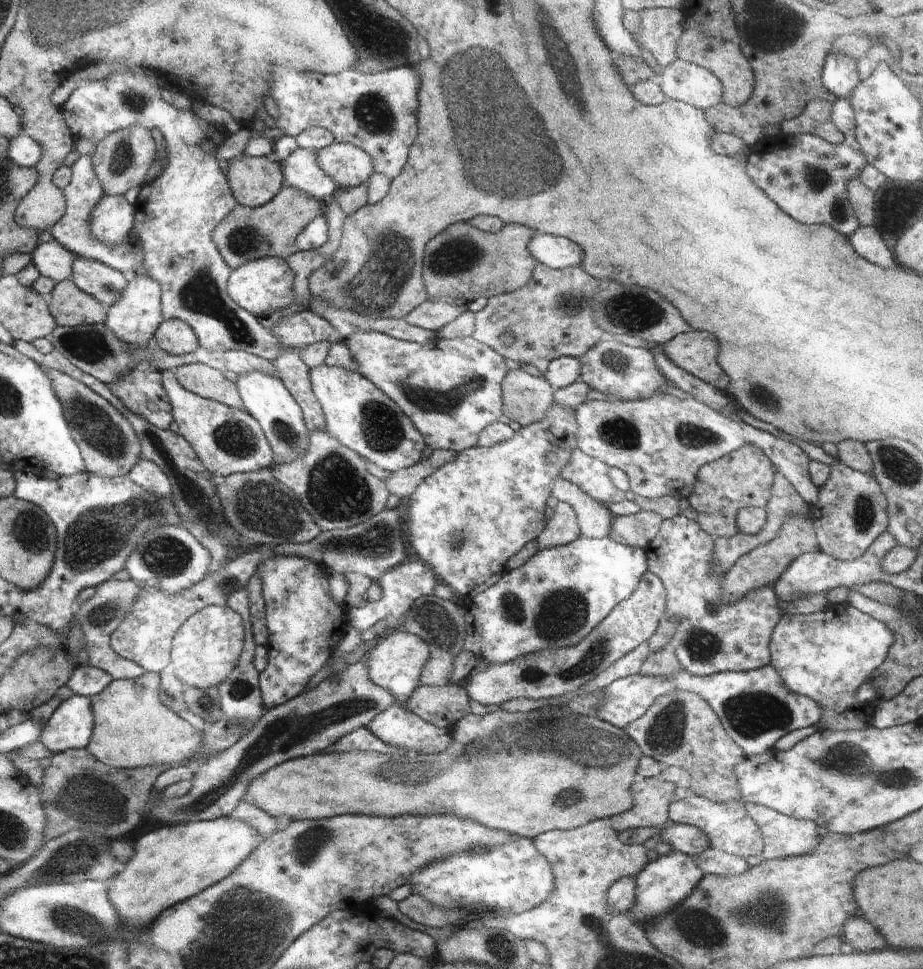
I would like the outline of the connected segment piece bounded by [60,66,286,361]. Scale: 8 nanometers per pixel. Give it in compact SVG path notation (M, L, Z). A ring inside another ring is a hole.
M122 66L122 68L118 68L118 70L114 70L108 78L104 78L101 80L90 80L86 83L82 82L79 86L70 94L68 100L64 102L60 106L60 109L63 114L63 119L66 121L68 128L72 130L73 134L76 138L86 138L94 140L94 142L102 142L106 138L106 136L110 136L114 131L121 131L123 128L130 128L133 126L139 126L142 128L147 128L150 131L158 130L162 132L162 136L164 136L164 140L166 140L167 144L167 165L164 168L164 172L160 174L153 180L144 183L140 187L140 192L138 194L138 200L134 207L136 208L136 218L134 219L133 230L138 232L138 237L140 242L142 243L142 248L144 249L144 263L143 263L143 271L146 274L150 275L150 278L153 278L158 282L158 286L160 286L161 290L161 313L164 317L164 320L182 320L194 330L194 334L196 334L196 338L198 339L199 346L202 348L206 348L206 350L239 350L246 351L250 354L254 354L256 356L260 356L265 358L266 360L273 361L278 360L278 356L282 356L282 352L284 352L284 342L282 342L282 338L280 336L276 336L273 331L270 329L264 328L262 324L258 324L257 318L250 314L244 308L240 308L227 292L227 280L229 279L230 274L232 274L231 268L226 264L226 261L223 260L222 255L218 252L218 248L216 248L216 244L212 240L212 231L214 228L218 226L222 222L222 219L225 216L228 216L230 212L233 211L233 208L238 204L237 200L234 198L232 191L230 190L228 181L226 180L225 173L220 170L219 161L215 157L213 153L208 153L202 146L204 146L204 142L208 139L208 130L212 128L212 123L206 122L206 120L201 119L198 114L195 112L196 105L191 108L178 109L174 107L173 104L170 104L164 101L162 98L162 87L158 86L158 82L155 80L155 73L151 70L147 70L142 67L131 66L130 68Z

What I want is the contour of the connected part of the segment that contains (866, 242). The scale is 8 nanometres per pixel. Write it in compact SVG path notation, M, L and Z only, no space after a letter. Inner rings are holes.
M860 228L858 232L854 232L854 236L850 236L850 244L854 246L854 250L862 258L866 258L872 264L876 264L884 270L896 270L898 268L892 252L886 248L886 244L880 240L880 236L874 230Z

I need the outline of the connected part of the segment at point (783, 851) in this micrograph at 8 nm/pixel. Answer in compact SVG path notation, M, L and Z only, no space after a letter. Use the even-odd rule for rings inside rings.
M754 802L744 808L764 836L764 860L808 854L820 842L818 826L814 822L796 820Z

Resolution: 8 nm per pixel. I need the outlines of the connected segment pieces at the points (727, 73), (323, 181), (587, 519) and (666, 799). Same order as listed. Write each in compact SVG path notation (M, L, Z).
M687 17L685 29L678 44L678 59L693 61L697 65L708 68L713 72L723 86L723 102L730 106L742 106L748 101L754 90L754 72L748 58L744 56L742 49L737 41L714 40L704 36L704 33L698 28L698 23L694 23Z
M298 147L280 163L284 176L283 186L294 187L319 201L330 201L339 189L330 176L322 172L315 150Z
M556 476L551 486L551 495L572 506L576 514L581 536L602 539L610 534L610 524L614 517L604 503L588 496L579 486Z
M657 777L637 778L630 785L630 792L634 798L634 806L629 808L621 815L612 815L610 819L610 826L618 832L628 830L630 828L661 828L669 822L668 809L670 803L673 802L674 784L668 781L663 781Z

